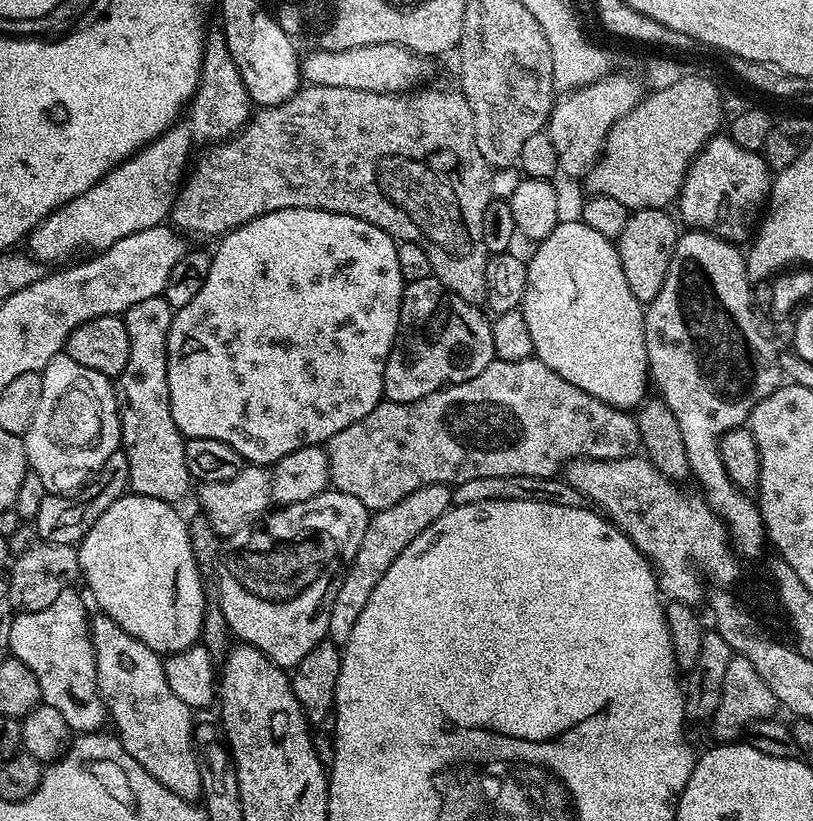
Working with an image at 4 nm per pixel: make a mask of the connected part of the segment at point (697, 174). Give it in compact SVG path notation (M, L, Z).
M717 134L696 155L680 187L678 216L692 230L709 232L723 240L747 241L753 235L772 191L773 173L759 152L742 150L727 134Z

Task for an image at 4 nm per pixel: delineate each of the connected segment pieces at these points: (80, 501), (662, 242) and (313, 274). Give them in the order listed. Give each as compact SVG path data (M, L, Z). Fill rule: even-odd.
M117 450L106 458L106 462L97 470L90 483L79 494L71 496L47 495L42 502L42 510L38 510L34 527L37 537L46 542L62 542L73 546L79 545L84 535L94 526L96 519L116 501L119 496L129 491L128 479L130 478L130 466L126 462L126 454L123 450Z
M638 208L629 215L626 226L622 229L620 239L615 241L616 253L620 255L622 262L622 274L626 274L626 283L630 285L630 290L634 293L634 298L638 298L641 306L652 303L654 298L658 298L658 290L662 290L662 282L666 282L666 270L670 270L672 255L676 249L676 242L680 239L681 229L676 229L678 220L675 215L671 216L671 211L663 208Z
M283 208L277 212L268 212L264 216L254 218L240 228L233 228L217 244L220 245L217 246L216 252L211 253L210 274L206 274L206 283L202 285L202 290L198 290L198 294L194 294L193 300L186 302L186 306L175 309L172 317L168 335L168 381L170 382L170 414L174 414L174 426L178 426L180 433L188 440L214 438L218 442L226 442L226 446L234 449L249 465L271 466L277 464L282 458L286 458L286 454L290 454L294 450L305 448L311 444L323 445L334 434L338 434L338 430L346 430L346 426L358 422L358 418L366 418L366 414L370 414L370 410L374 410L374 406L378 406L384 399L384 367L388 361L388 355L392 352L392 344L396 340L396 331L400 325L400 303L404 297L406 282L402 278L402 270L398 270L397 241L378 226L374 226L362 218L354 218L350 214L338 214L313 208Z

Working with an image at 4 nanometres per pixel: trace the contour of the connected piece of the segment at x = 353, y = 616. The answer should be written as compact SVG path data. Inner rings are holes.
M431 484L422 486L422 490L414 490L414 494L406 494L402 502L394 502L381 512L371 513L366 534L362 534L362 542L358 554L352 559L352 565L344 575L342 586L338 586L338 594L334 594L334 606L330 606L330 626L328 627L327 639L337 646L343 646L354 631L354 625L358 622L358 614L370 602L370 594L374 594L374 586L382 582L382 574L390 570L390 562L426 530L442 514L453 507L452 488L446 484Z

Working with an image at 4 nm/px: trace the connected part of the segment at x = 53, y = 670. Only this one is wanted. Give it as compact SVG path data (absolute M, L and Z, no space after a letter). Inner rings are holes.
M72 591L60 592L58 598L54 598L54 602L50 602L45 608L17 611L17 616L8 628L8 644L12 647L11 655L17 656L19 660L26 662L26 666L30 666L30 670L34 670L34 678L38 678L41 701L54 706L54 710L58 710L58 714L66 718L73 733L83 734L103 729L104 720L106 724L106 709L96 681L96 655L92 645L90 612L84 609L79 594Z

